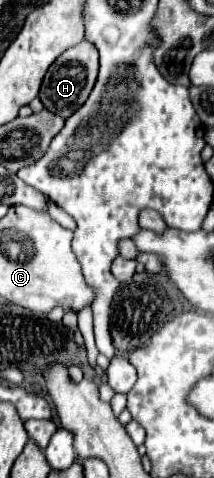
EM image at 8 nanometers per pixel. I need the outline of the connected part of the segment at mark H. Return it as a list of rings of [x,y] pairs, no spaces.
[[[87,40],[65,50],[61,54],[61,58],[57,58],[49,66],[49,70],[43,78],[43,84],[39,90],[39,98],[41,98],[43,106],[61,118],[69,118],[69,114],[75,114],[89,98],[89,94],[95,86],[95,80],[97,80],[97,70],[99,70],[99,56],[97,56],[95,46],[89,44]]]

